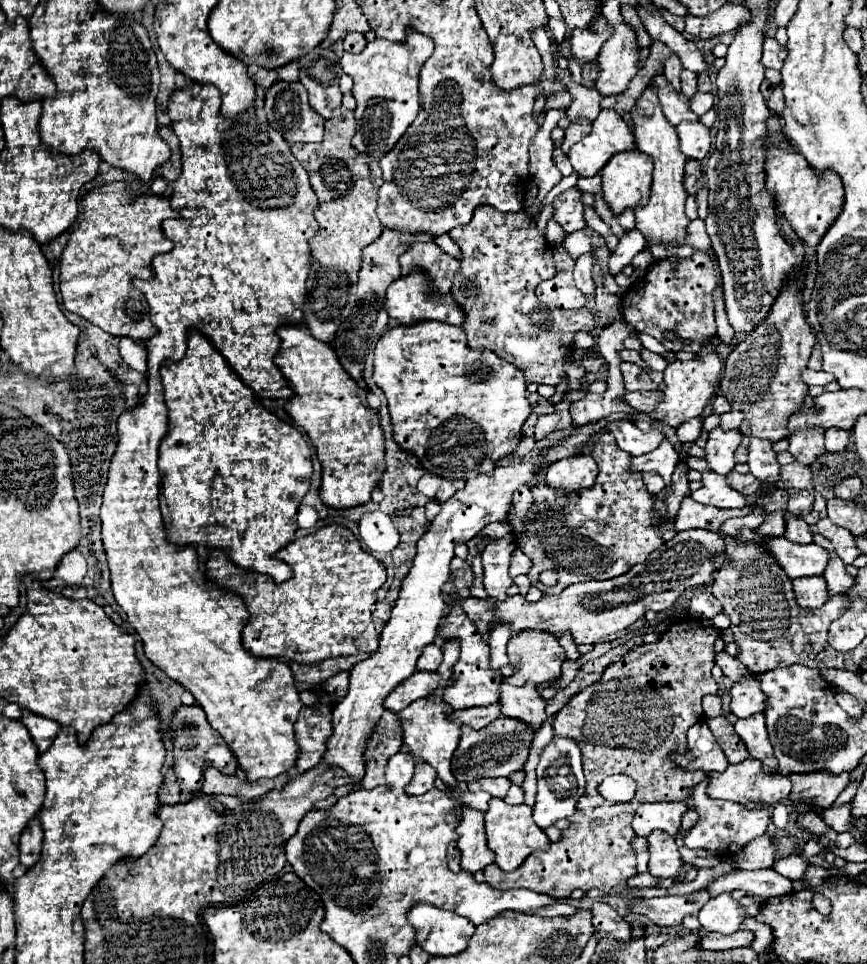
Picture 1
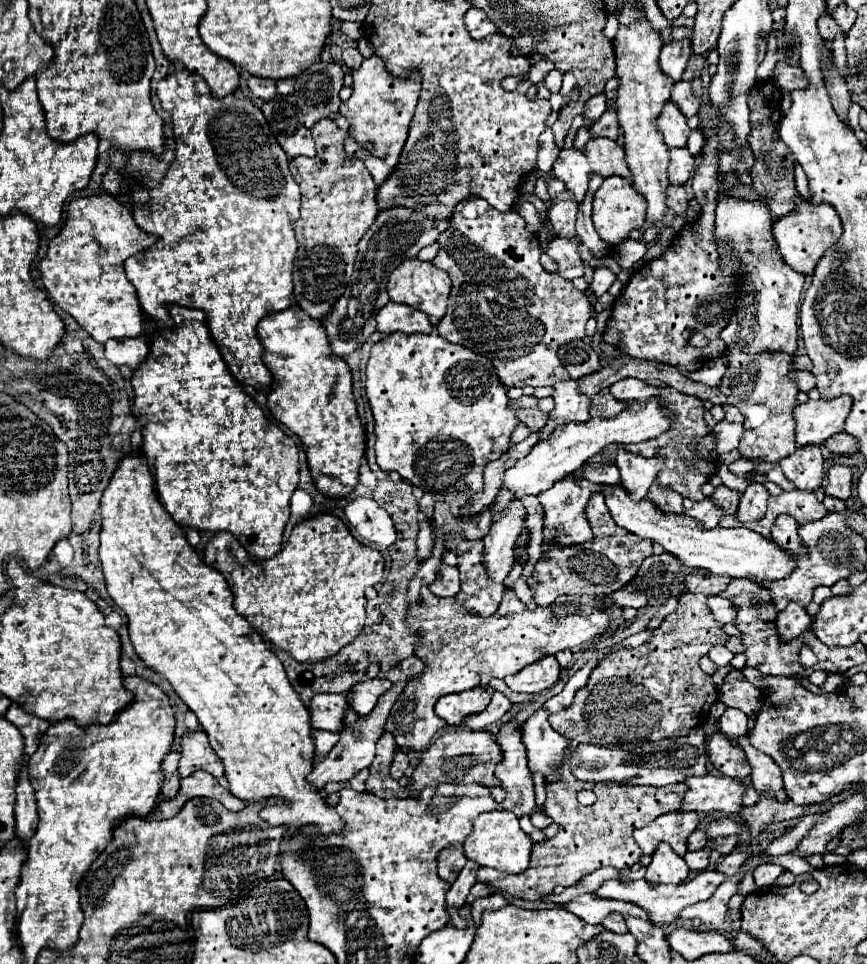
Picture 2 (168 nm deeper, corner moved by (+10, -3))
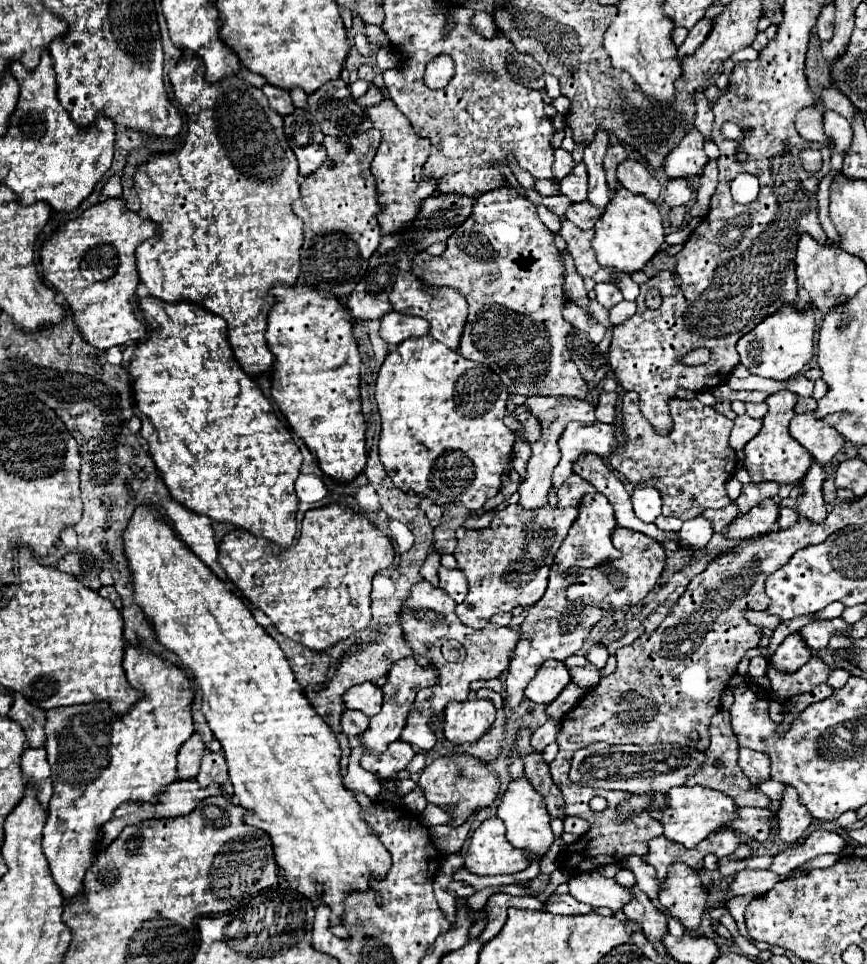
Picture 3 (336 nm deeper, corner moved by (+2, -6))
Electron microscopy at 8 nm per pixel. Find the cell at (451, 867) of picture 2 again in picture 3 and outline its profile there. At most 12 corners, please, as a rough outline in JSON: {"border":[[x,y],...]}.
{"border":[[453,881],[447,891],[453,897],[471,897],[475,889],[467,881]]}

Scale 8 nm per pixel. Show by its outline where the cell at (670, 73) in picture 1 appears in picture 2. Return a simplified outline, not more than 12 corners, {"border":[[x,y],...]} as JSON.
{"border":[[671,40],[661,50],[661,70],[681,80],[691,40]]}

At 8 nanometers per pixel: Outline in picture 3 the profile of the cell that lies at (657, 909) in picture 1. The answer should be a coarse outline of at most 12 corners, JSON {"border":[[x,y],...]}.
{"border":[[553,893],[547,903],[549,913],[585,915],[595,909],[579,903],[569,893]]}

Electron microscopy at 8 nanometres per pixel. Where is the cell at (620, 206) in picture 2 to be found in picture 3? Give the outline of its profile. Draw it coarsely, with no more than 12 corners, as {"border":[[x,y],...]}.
{"border":[[619,187],[595,223],[597,261],[641,271],[663,245],[655,203]]}

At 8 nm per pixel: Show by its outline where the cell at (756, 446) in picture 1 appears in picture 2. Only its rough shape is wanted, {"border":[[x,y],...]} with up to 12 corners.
{"border":[[751,482],[741,494],[737,520],[755,522],[767,512],[769,492]]}

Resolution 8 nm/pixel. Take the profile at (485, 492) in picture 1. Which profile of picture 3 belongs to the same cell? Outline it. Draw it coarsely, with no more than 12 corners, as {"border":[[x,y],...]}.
{"border":[[569,423],[559,439],[561,461],[551,487],[559,489],[585,455],[609,457],[617,427]]}

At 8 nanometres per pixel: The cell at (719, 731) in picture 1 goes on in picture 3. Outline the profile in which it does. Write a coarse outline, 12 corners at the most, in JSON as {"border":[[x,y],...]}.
{"border":[[767,779],[759,783],[759,789],[771,799],[773,813],[777,813],[781,791],[785,785]]}

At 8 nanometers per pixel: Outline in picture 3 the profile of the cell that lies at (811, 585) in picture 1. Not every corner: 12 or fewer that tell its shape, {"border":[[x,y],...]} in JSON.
{"border":[[799,633],[783,639],[771,665],[791,673],[811,657]]}

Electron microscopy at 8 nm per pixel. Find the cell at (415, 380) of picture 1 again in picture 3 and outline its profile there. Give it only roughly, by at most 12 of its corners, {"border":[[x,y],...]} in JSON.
{"border":[[431,335],[377,375],[401,491],[479,511],[515,433],[509,391]]}

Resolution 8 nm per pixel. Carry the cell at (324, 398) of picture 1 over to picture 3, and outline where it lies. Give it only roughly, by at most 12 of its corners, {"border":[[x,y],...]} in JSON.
{"border":[[275,285],[271,395],[337,483],[367,465],[343,305]]}

